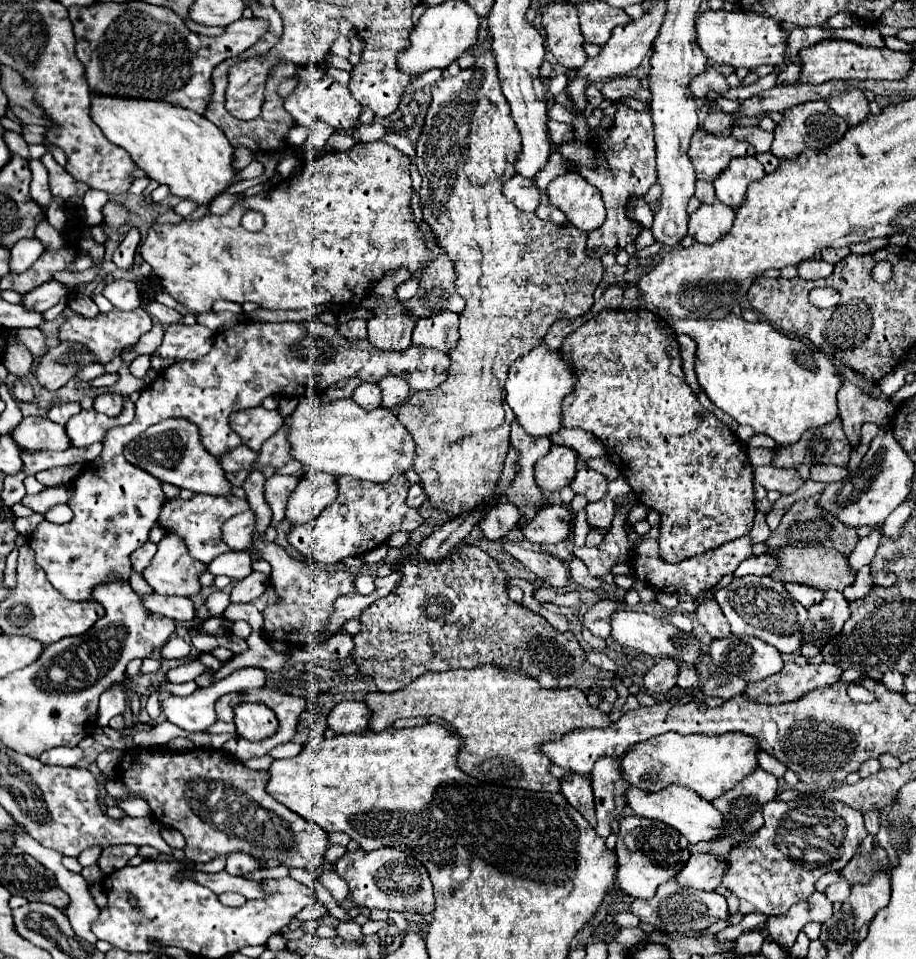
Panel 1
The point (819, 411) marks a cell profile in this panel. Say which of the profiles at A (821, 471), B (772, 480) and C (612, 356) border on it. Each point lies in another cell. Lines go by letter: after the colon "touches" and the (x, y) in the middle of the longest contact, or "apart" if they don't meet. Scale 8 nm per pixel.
A: apart
B: apart
C: touches (671, 328)

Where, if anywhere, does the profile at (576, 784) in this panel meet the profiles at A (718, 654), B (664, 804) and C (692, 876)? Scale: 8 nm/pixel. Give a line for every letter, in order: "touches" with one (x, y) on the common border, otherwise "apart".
A: apart
B: apart
C: apart

